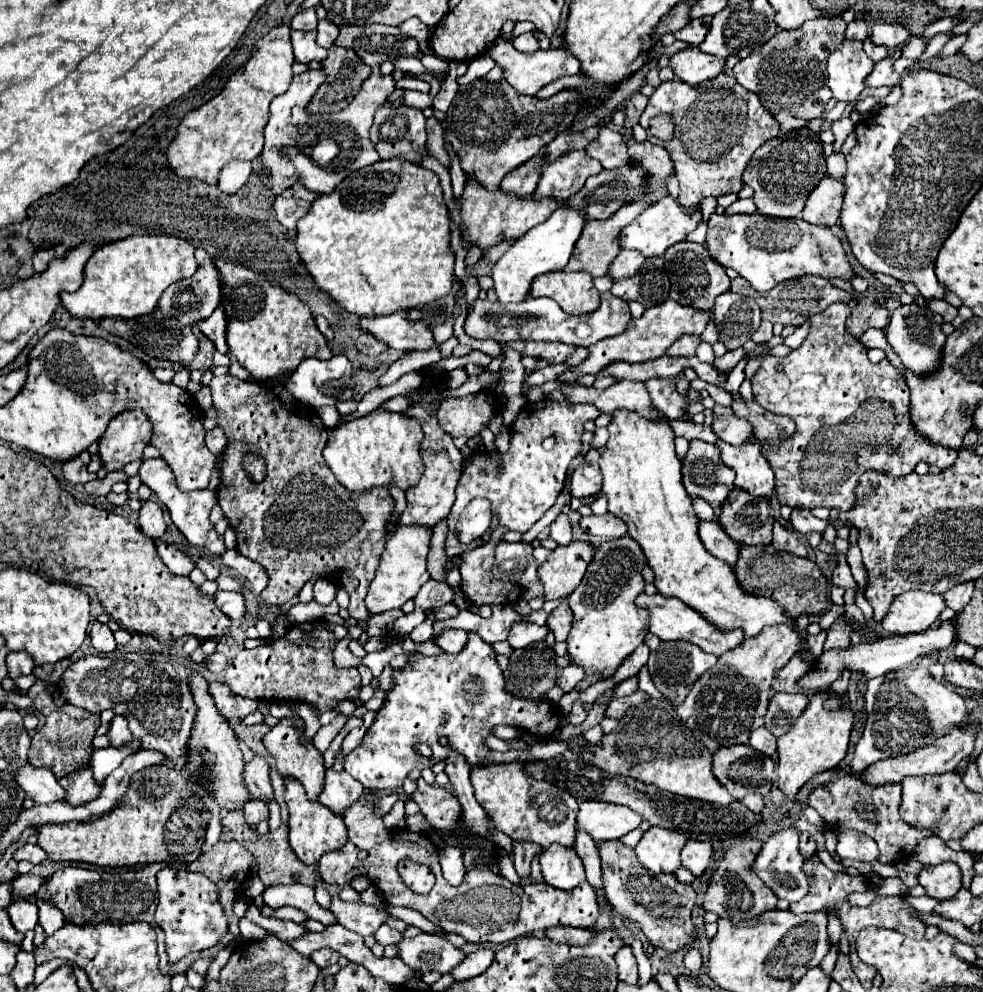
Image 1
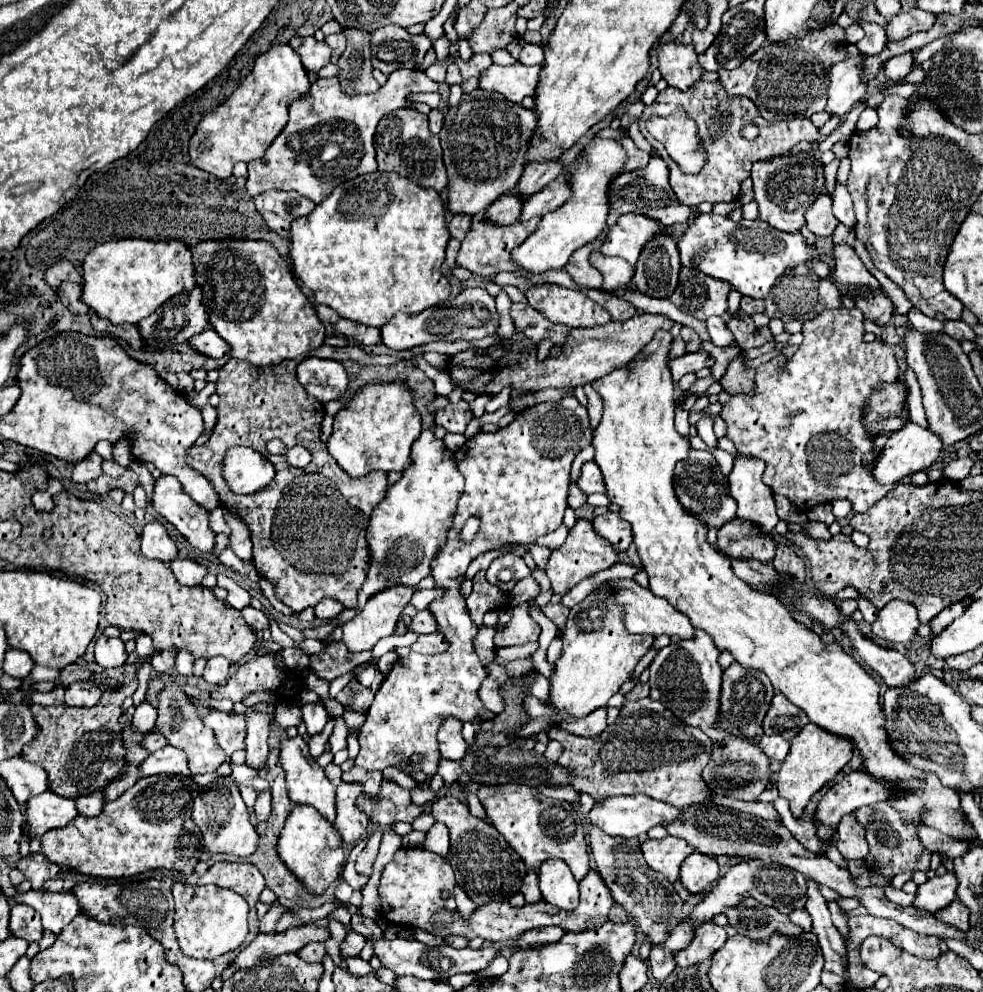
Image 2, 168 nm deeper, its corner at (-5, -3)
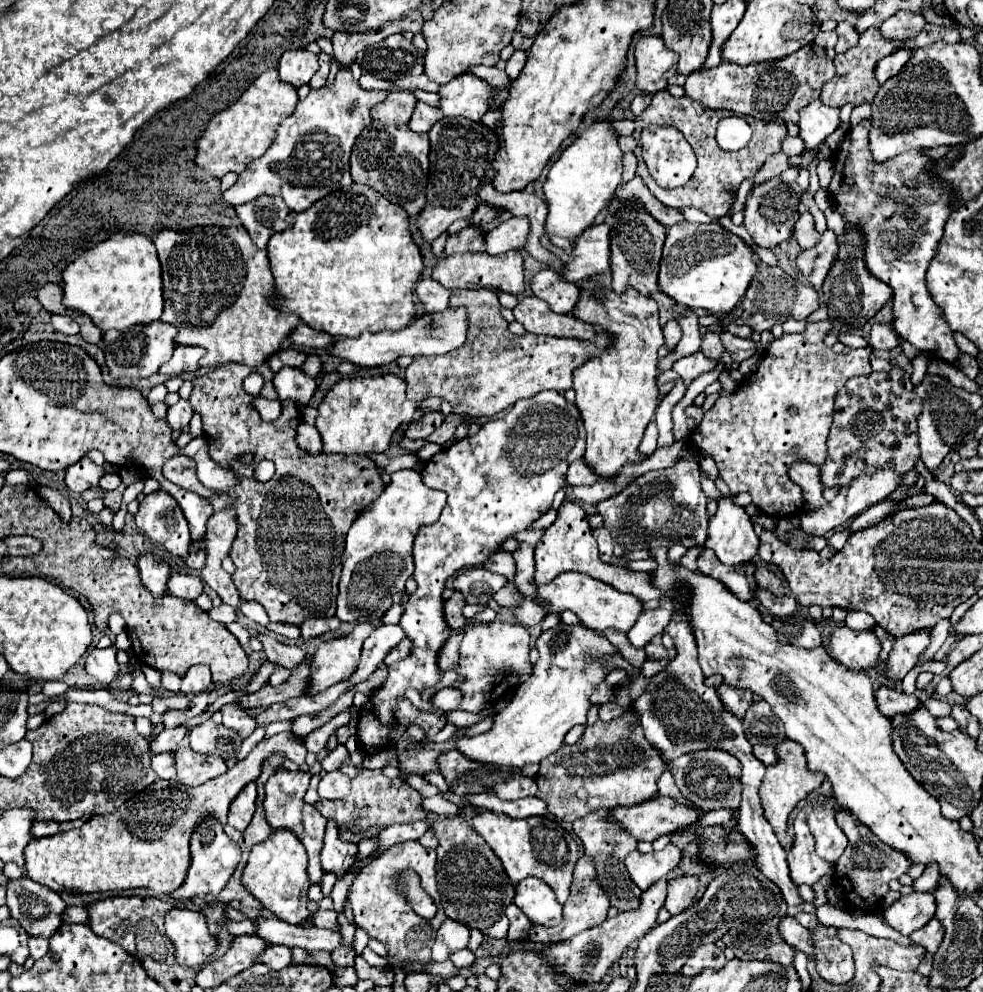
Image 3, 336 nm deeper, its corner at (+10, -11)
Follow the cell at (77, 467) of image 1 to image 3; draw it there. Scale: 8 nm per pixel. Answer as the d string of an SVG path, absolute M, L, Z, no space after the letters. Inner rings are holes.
M83 457L81 461L77 461L75 465L71 465L65 473L65 485L69 491L75 491L75 493L81 493L85 489L91 489L91 487L97 487L101 475L105 473L103 467L95 465L91 459Z

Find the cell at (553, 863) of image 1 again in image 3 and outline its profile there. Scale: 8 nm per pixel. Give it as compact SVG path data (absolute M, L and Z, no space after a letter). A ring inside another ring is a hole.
M527 877L517 883L515 903L531 923L553 927L563 919L563 905L557 903L553 889L537 877Z

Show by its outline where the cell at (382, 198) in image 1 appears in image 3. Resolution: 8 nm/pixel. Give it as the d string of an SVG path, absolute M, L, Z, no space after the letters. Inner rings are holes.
M353 185L347 193L337 189L313 203L297 215L291 229L279 231L269 239L267 253L277 291L285 297L281 309L297 313L305 325L317 331L335 337L359 337L363 331L401 329L415 319L413 289L425 265L409 229L409 215L367 185Z

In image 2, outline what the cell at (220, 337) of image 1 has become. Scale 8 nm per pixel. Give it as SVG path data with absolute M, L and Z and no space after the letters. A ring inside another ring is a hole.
M206 329L204 333L192 337L190 347L196 349L200 355L210 357L210 359L220 359L228 351L228 343L222 337L218 337L218 333L214 329Z

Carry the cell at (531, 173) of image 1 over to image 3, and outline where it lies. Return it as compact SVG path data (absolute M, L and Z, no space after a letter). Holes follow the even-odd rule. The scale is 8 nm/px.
M469 225L463 231L449 235L447 237L447 245L445 245L445 255L453 255L453 253L467 253L467 251L483 251L485 247L485 231Z

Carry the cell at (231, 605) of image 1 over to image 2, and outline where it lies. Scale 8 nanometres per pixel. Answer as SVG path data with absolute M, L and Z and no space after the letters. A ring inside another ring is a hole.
M246 607L246 609L242 609L240 613L242 613L244 621L246 621L254 631L264 631L264 629L270 627L270 621L266 619L266 615L264 615L262 611L254 609L254 607Z

